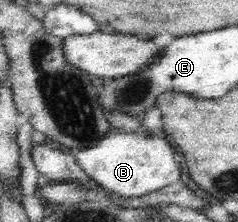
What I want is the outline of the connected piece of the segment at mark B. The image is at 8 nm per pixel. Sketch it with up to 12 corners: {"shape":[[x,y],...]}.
{"shape":[[110,127],[75,157],[119,197],[180,182],[170,140]]}

